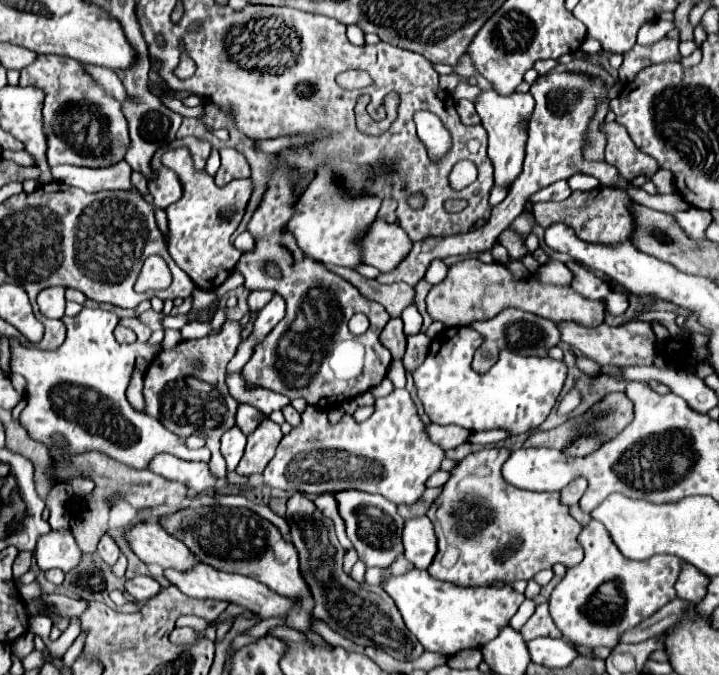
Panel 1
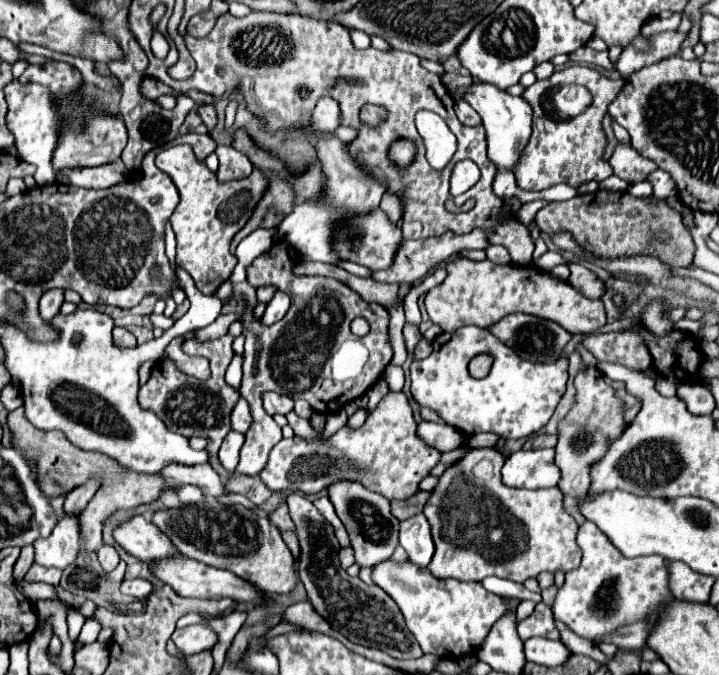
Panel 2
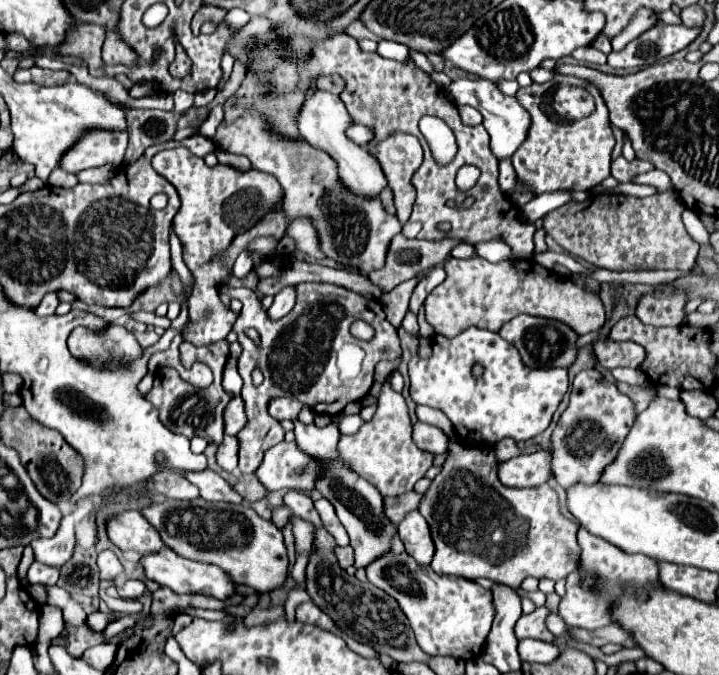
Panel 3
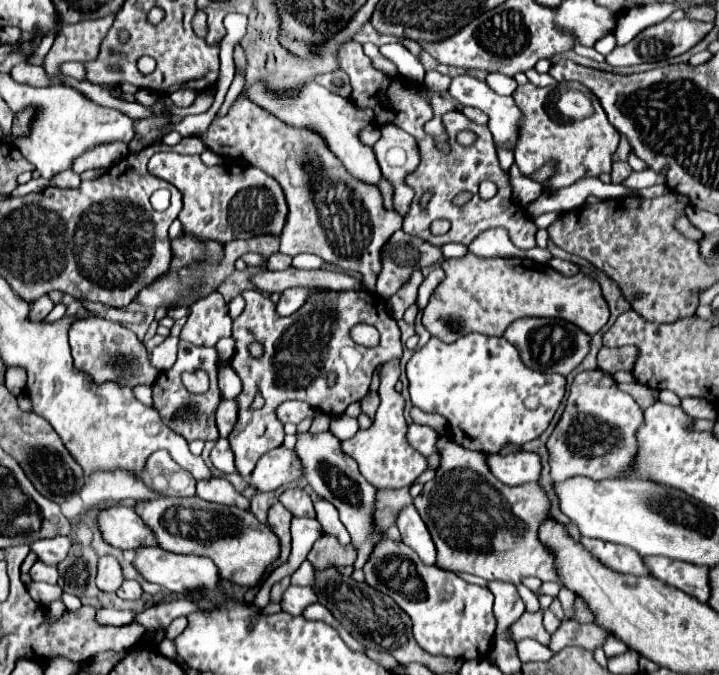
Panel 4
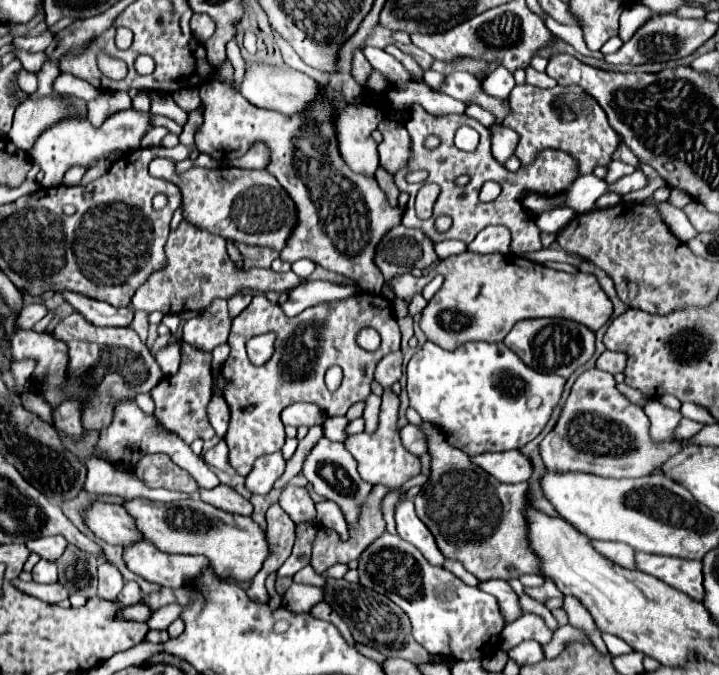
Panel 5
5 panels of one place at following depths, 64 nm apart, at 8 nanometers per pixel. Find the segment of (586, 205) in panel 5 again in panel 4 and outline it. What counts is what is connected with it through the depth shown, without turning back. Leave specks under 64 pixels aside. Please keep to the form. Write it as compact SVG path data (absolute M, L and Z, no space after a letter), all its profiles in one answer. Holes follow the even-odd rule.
M584 178L584 180L574 182L568 188L542 192L538 200L534 200L526 206L526 212L530 214L530 218L538 218L546 212L572 210L572 208L584 204L588 196L596 196L602 200L604 198L620 198L620 196L628 196L628 194L652 198L652 196L662 196L666 190L668 190L666 186L650 186L650 188L642 188L642 190L630 190L624 184L604 184L598 178Z

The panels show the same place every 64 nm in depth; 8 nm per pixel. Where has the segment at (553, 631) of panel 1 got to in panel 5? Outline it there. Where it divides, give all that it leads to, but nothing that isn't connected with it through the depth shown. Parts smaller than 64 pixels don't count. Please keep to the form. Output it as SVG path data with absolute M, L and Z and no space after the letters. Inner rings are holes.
M524 612L518 620L504 626L504 630L500 634L500 646L504 650L510 650L524 640L536 640L544 646L544 644L548 644L550 638L552 638L552 630L546 628L544 620L536 614Z

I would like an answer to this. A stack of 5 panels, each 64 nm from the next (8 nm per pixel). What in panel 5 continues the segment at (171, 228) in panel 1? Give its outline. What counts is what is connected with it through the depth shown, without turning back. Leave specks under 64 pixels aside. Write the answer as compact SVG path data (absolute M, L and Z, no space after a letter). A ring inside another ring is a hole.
M154 158L150 162L150 174L176 184L184 196L184 220L198 230L222 236L224 240L236 240L246 244L284 248L288 232L294 228L296 212L290 196L278 184L278 180L266 170L244 168L200 168L192 166L186 172L176 172L176 162L170 158ZM214 298L212 304L204 308L198 318L190 318L184 324L182 340L200 350L212 350L214 346L226 342L228 334L230 334L230 316L226 310L226 300Z

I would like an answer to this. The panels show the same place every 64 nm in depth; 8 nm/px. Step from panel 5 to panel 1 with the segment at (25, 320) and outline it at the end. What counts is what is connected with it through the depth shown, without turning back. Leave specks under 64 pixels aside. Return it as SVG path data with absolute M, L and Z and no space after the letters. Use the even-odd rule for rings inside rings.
M48 286L38 294L40 312L48 318L62 318L64 316L64 286Z

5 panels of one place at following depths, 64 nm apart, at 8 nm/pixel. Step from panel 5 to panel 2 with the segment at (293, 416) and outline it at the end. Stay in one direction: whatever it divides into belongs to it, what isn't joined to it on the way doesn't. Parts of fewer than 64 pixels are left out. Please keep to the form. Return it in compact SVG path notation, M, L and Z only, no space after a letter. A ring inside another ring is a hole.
M264 392L262 394L262 402L264 402L264 410L274 416L274 414L288 414L288 410L294 408L294 400L276 392Z

